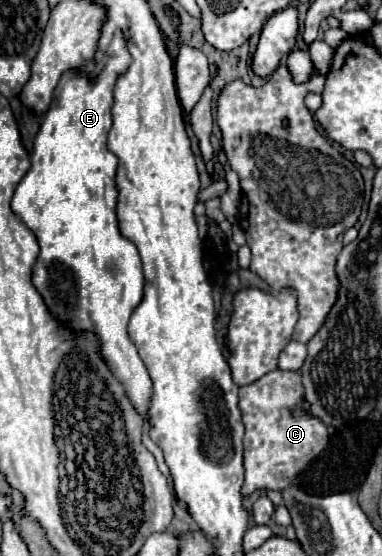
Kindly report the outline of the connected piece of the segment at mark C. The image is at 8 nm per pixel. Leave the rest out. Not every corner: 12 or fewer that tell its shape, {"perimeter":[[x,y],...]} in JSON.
{"perimeter":[[298,372],[240,388],[242,496],[284,490],[328,444]]}

